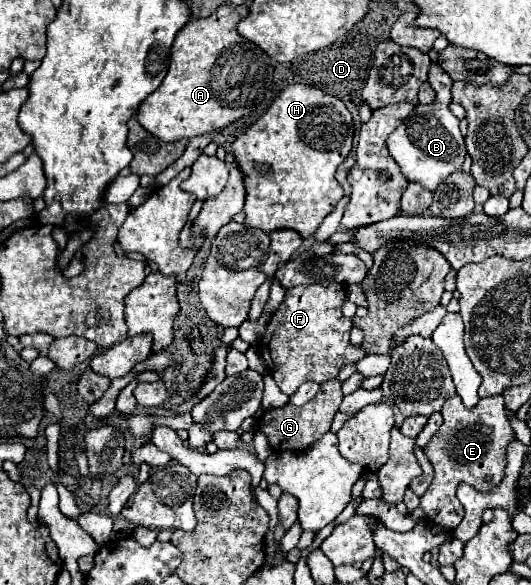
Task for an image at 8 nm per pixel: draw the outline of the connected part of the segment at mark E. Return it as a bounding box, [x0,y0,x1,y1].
[420,395,514,531]

